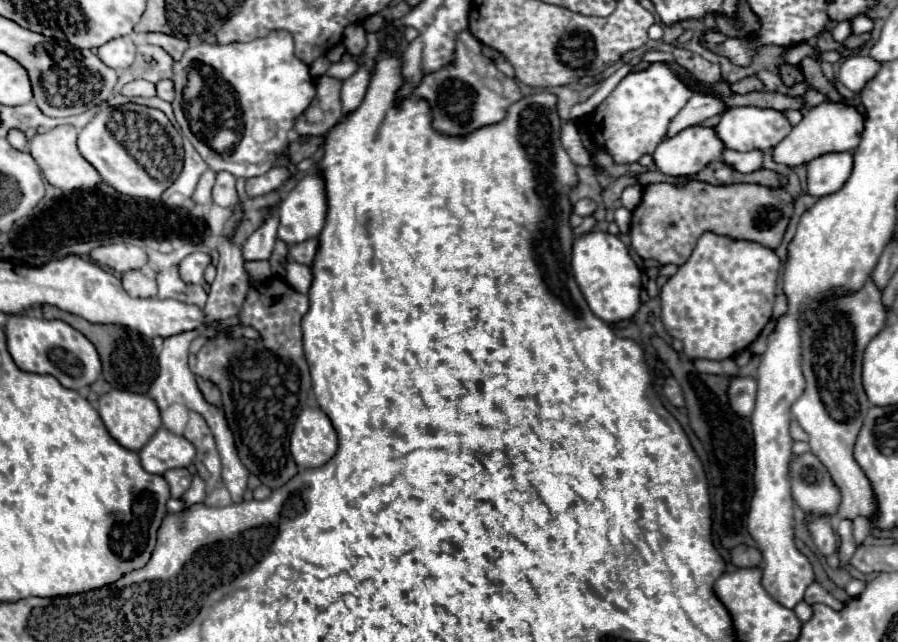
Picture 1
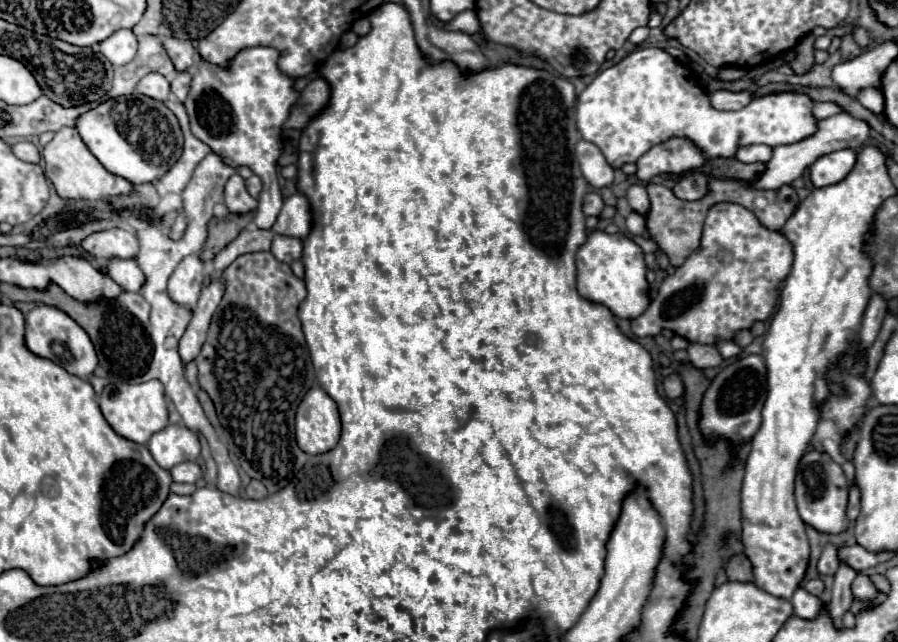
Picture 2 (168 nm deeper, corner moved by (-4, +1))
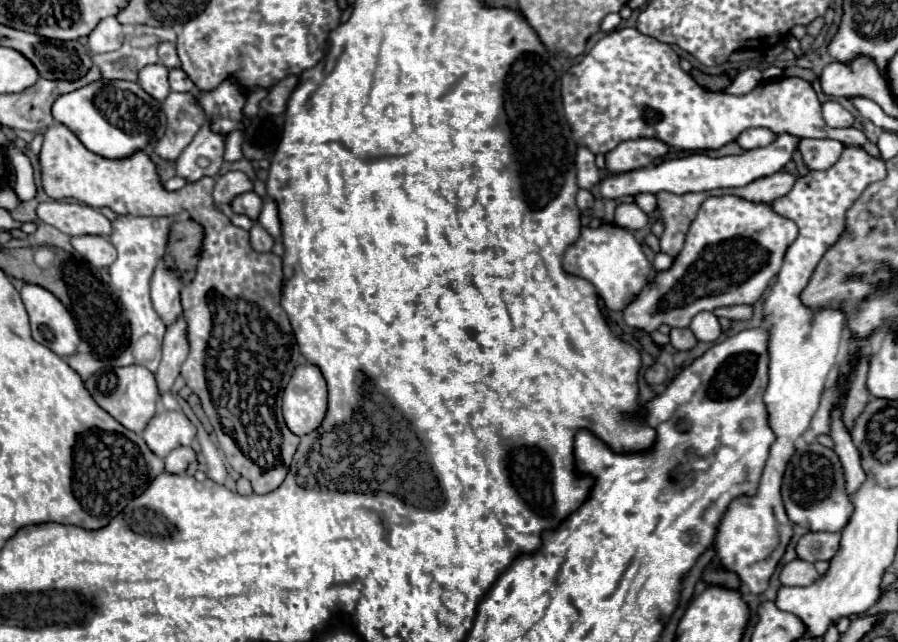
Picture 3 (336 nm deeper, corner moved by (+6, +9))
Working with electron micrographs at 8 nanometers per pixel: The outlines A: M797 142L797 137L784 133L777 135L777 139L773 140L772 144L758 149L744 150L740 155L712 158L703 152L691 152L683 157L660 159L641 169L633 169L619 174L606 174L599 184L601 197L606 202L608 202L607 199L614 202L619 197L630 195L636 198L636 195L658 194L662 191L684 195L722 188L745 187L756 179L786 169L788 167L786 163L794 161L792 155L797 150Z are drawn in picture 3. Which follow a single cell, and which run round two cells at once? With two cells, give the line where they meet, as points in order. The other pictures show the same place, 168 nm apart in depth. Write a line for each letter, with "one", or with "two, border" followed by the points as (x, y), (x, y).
A: one

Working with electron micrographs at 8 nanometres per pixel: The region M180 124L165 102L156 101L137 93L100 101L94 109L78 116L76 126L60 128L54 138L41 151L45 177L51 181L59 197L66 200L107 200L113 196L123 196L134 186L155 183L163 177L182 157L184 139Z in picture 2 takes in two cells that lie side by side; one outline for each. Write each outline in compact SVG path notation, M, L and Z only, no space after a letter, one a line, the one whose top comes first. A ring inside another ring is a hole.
M137 93L128 97L110 98L105 102L100 101L97 107L78 116L76 120L76 130L90 153L100 161L106 171L126 179L133 187L144 183L155 183L178 162L184 148L184 139L180 129L178 119L166 107L165 102Z
M76 126L60 128L41 151L41 158L45 177L51 181L59 197L66 200L107 200L116 195L123 196L134 188L126 179L112 175L104 169L100 161L84 145Z

